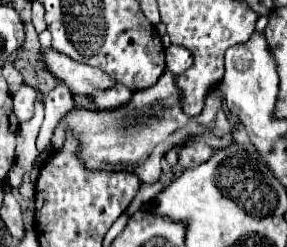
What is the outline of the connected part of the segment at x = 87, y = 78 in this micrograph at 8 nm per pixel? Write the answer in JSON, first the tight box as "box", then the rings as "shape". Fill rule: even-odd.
{"box":[42,48,116,94],"shape":[[[52,48],[42,54],[42,60],[46,68],[52,72],[52,76],[62,80],[72,92],[92,94],[96,90],[108,90],[116,84],[116,80],[110,78],[110,74],[86,64],[78,64],[72,58],[54,52]]]}

